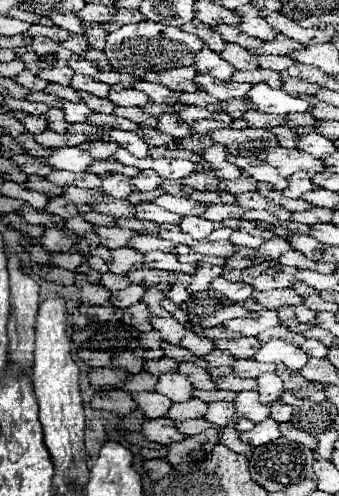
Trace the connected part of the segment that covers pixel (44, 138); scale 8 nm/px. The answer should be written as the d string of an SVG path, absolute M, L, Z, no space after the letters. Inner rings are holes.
M44 130L40 136L36 136L36 142L42 146L48 146L48 148L60 148L60 146L66 146L66 136L58 134L58 132Z

